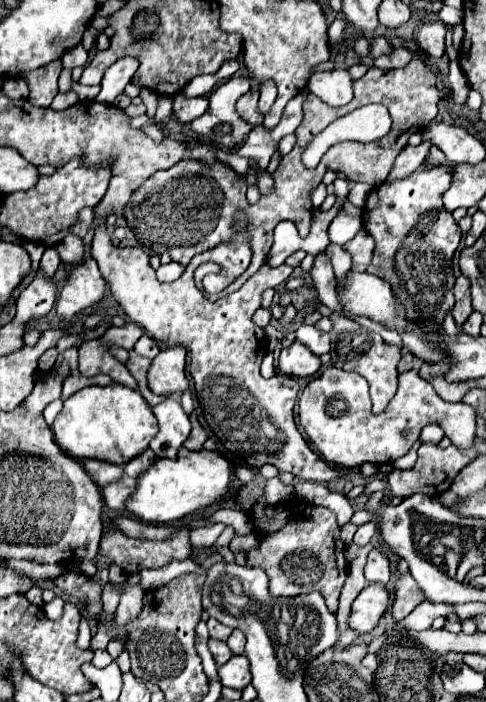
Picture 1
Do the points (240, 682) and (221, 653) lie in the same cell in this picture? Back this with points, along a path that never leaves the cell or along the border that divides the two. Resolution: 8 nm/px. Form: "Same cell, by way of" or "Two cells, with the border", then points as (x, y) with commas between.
Two cells, with the border (218, 667), (225, 664), (225, 662), (228, 662), (234, 655)

